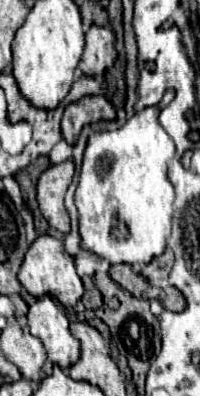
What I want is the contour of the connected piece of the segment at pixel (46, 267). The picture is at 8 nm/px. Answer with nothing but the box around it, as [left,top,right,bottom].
[19,235,83,307]

